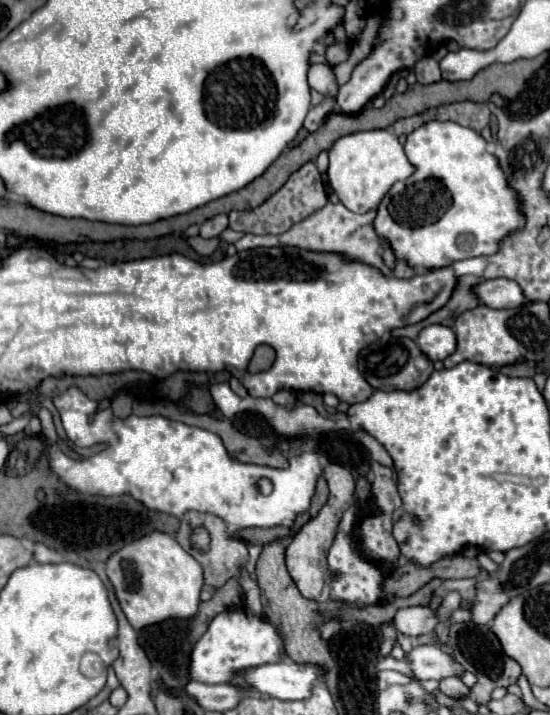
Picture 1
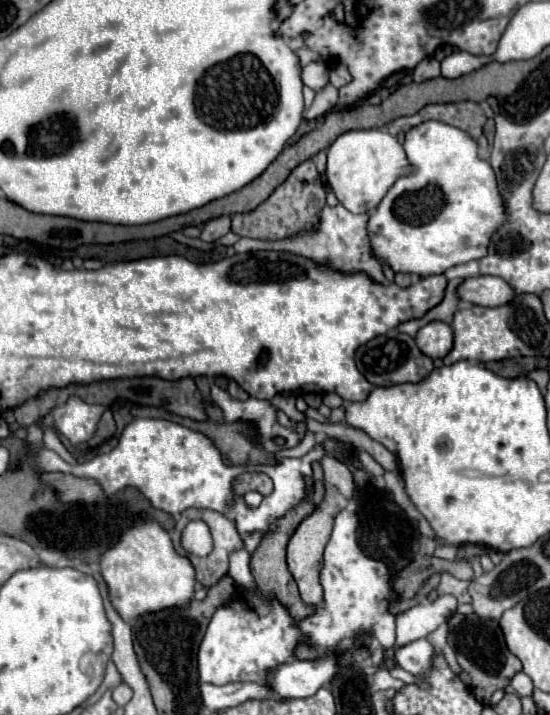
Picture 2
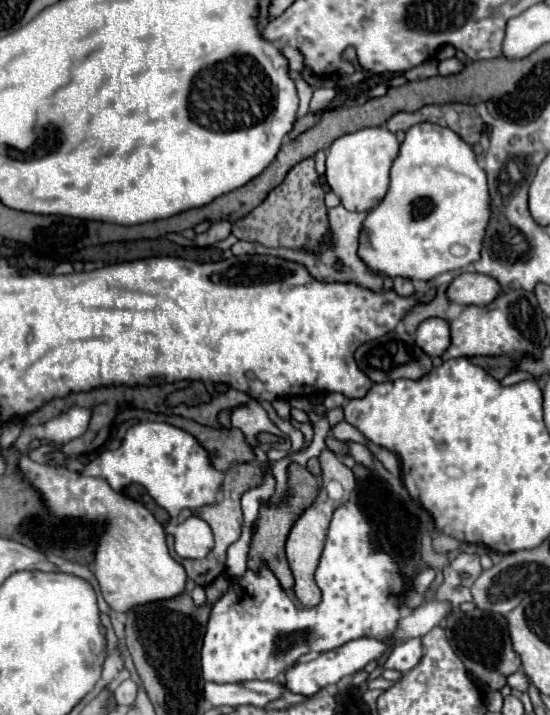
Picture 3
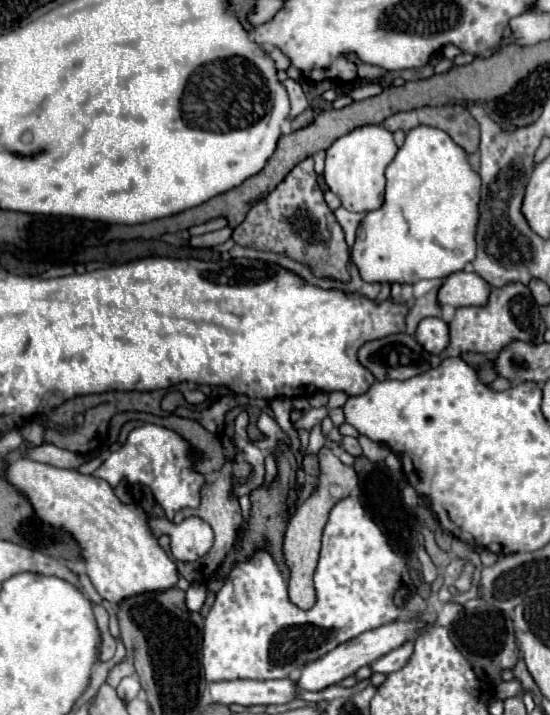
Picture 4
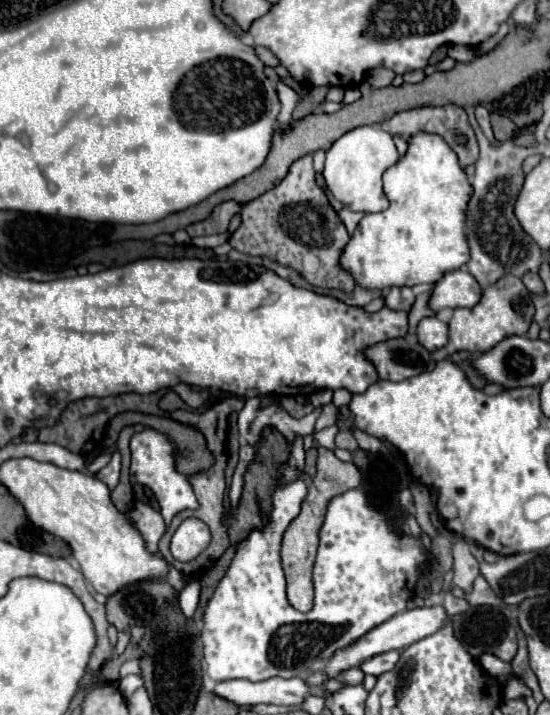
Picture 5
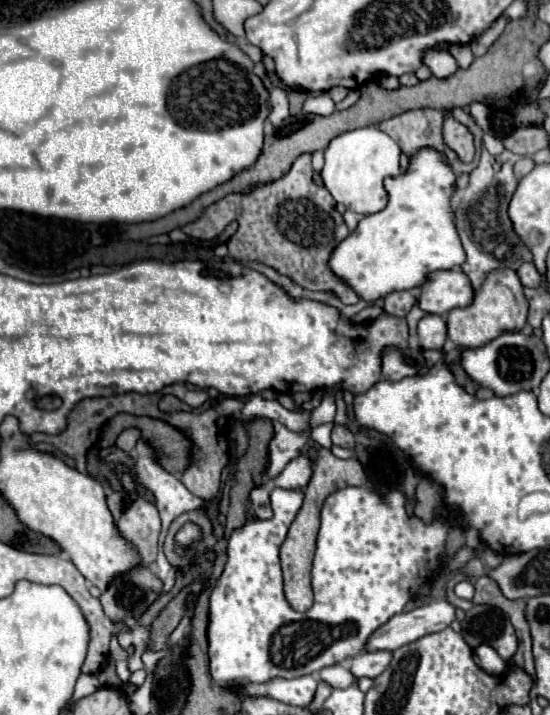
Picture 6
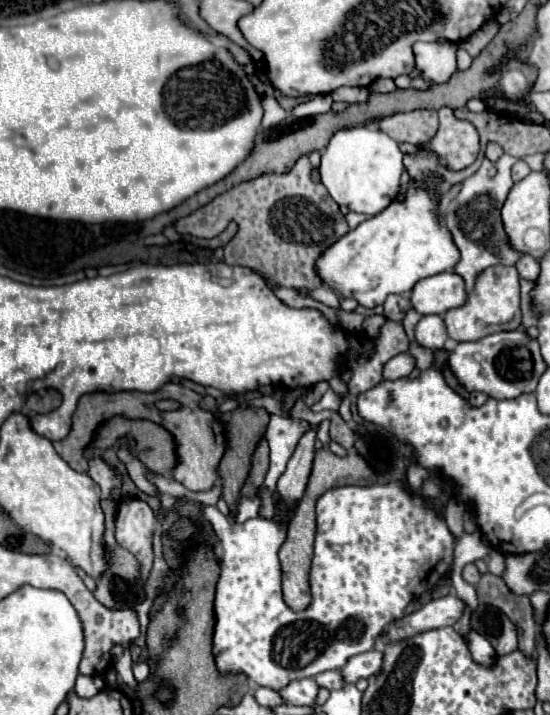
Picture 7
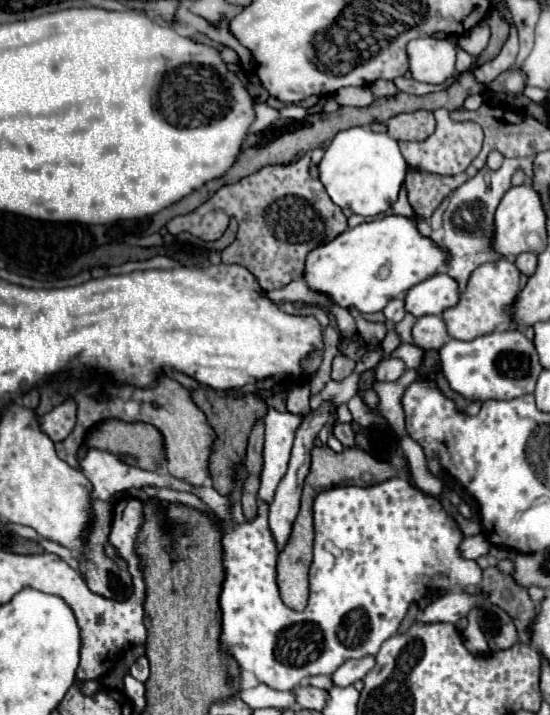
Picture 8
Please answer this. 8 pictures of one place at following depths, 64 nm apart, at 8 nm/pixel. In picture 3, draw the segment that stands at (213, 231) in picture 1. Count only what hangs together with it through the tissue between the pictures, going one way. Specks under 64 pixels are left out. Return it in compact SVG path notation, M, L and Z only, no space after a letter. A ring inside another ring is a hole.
M220 220L220 222L212 224L208 232L198 234L194 242L196 242L196 246L212 246L212 244L216 244L220 240L226 240L230 236L230 232L232 232L232 224L226 222L226 220Z

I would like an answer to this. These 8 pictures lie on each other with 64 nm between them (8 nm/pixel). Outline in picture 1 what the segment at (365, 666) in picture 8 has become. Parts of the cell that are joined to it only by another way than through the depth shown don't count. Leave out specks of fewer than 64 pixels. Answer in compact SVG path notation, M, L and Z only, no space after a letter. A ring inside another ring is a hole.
M422 644L404 654L410 670L418 680L442 680L448 676L460 676L464 670L458 662L452 662L448 654L432 644Z

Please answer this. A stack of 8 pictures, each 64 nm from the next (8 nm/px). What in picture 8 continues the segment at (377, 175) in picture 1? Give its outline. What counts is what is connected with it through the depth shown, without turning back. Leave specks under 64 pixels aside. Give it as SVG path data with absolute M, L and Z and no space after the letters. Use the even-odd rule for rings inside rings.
M370 126L348 128L336 134L318 164L320 182L328 196L340 208L350 208L354 214L374 218L388 212L398 200L398 192L406 178L406 160L396 140L388 134L372 132Z

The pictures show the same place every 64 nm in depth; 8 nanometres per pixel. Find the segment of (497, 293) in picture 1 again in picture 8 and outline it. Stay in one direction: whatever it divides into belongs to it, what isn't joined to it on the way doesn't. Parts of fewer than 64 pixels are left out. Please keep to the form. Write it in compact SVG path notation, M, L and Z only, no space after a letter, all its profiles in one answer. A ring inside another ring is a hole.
M436 274L406 292L406 312L412 316L442 314L446 308L458 302L458 286L448 274Z

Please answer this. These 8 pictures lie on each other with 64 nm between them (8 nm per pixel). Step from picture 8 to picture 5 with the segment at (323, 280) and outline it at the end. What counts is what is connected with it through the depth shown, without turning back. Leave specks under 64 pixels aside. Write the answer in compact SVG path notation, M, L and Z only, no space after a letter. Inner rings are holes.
M416 134L408 144L406 156L384 172L384 192L390 206L378 214L366 214L346 244L344 256L340 256L340 268L352 274L356 284L362 288L376 288L380 292L392 286L412 288L416 284L434 284L442 274L458 270L468 262L470 254L464 236L464 210L472 194L472 186L464 168L460 168L456 154L440 136Z

